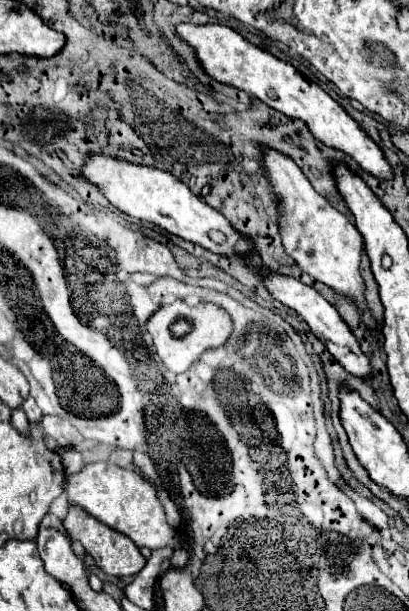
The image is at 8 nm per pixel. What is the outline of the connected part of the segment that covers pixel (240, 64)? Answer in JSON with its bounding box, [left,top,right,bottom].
[176,23,392,179]

